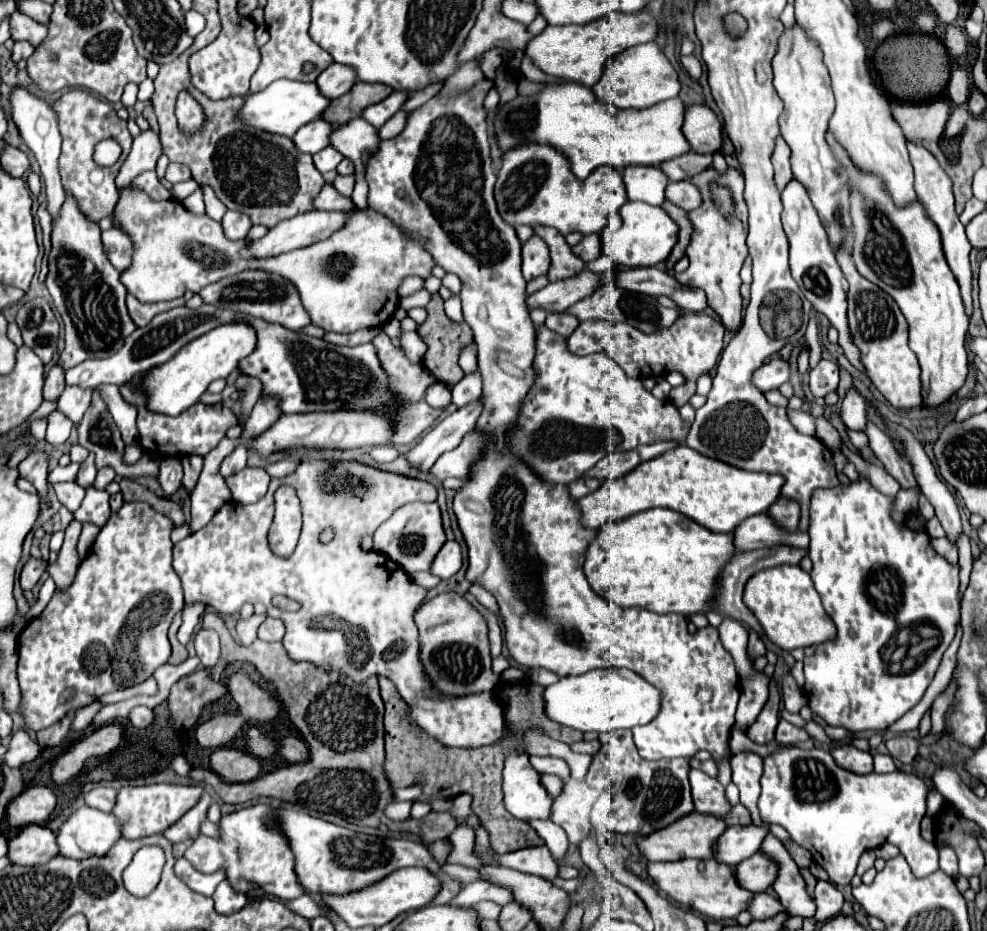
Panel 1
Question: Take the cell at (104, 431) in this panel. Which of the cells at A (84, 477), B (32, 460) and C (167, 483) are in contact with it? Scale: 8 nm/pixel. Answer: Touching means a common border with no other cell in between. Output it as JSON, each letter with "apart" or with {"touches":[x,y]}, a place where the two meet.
{"A":{"touches":[94,459]},"B":"apart","C":{"touches":[157,469]}}

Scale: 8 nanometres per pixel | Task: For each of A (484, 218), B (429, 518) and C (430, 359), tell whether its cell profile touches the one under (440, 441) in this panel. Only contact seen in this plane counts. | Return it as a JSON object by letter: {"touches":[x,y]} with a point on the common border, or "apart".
{"A":{"touches":[481,412]},"B":"apart","C":"apart"}

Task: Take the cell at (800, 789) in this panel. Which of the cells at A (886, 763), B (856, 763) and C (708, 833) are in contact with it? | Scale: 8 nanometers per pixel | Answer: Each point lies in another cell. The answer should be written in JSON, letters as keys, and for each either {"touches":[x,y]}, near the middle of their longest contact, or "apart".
{"A":{"touches":[884,772]},"B":{"touches":[846,768]},"C":"apart"}

